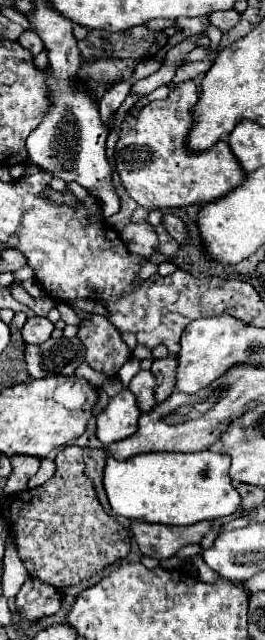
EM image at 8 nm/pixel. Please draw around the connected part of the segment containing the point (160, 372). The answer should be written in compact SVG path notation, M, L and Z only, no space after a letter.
M173 357L155 359L151 365L151 373L159 381L155 387L155 399L157 403L163 403L175 389L175 359Z

